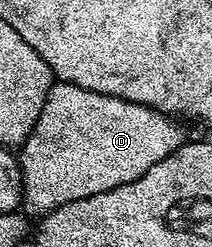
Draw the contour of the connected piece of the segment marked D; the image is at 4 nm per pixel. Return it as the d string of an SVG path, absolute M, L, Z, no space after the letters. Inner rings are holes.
M54 82L39 113L39 121L35 121L35 129L31 129L19 147L24 210L34 211L34 216L40 217L71 201L95 197L95 193L107 193L119 185L143 177L151 165L163 161L163 157L171 157L171 153L186 142L186 132L185 135L181 132L180 125L174 116L164 115L154 107L103 93L92 93L69 82Z

